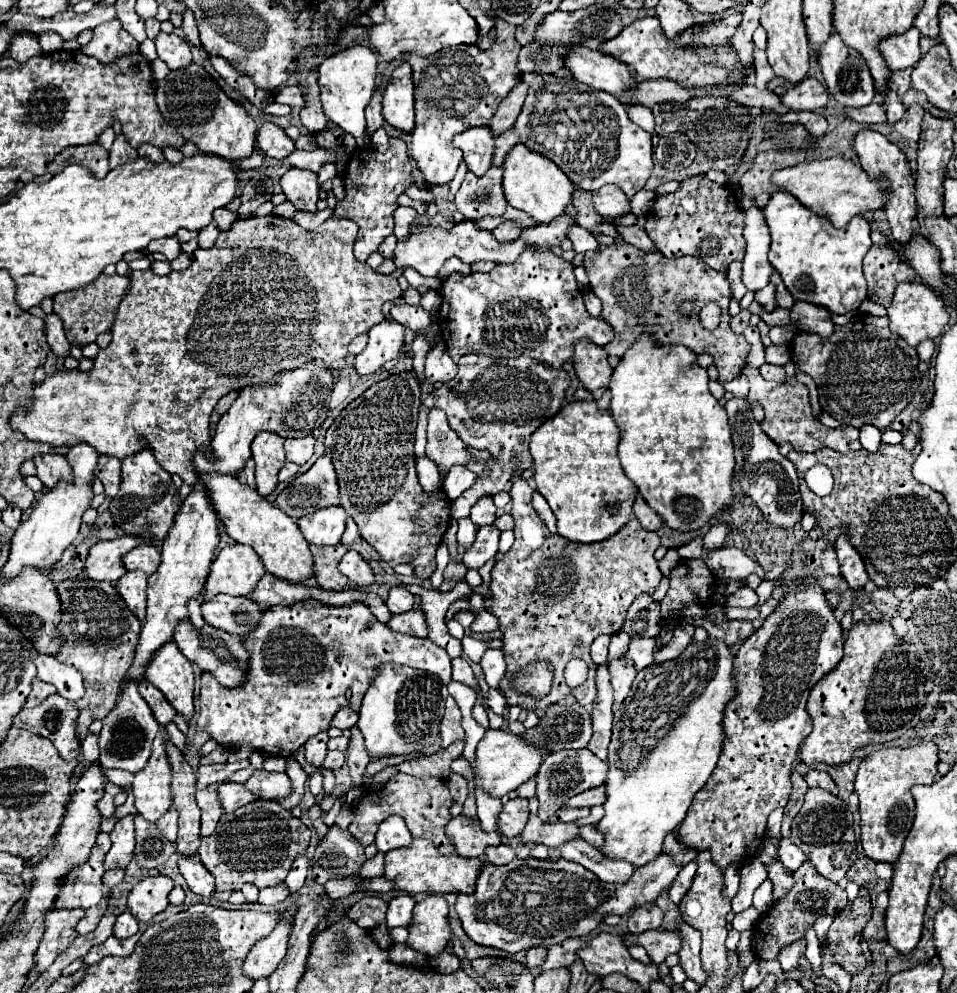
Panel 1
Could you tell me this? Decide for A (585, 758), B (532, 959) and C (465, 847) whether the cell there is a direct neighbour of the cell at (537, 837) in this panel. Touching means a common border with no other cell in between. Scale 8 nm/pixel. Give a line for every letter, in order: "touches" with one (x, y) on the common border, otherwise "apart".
A: touches (543, 819)
B: apart
C: apart

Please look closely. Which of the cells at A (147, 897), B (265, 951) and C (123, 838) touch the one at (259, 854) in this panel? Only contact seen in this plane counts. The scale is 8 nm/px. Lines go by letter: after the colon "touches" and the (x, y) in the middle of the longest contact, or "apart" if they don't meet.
A: apart
B: apart
C: apart

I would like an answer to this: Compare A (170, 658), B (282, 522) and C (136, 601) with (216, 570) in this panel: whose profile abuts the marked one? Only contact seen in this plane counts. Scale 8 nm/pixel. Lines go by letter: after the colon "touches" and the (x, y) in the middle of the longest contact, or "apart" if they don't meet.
A: apart
B: touches (255, 553)
C: apart

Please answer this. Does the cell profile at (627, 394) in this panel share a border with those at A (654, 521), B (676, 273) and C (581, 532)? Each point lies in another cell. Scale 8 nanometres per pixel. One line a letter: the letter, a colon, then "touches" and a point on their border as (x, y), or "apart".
A: touches (650, 507)
B: touches (658, 343)
C: touches (617, 452)

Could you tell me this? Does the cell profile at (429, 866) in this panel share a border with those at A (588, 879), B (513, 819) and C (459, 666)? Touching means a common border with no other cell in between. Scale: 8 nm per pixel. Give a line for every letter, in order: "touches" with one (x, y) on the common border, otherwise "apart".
A: touches (474, 883)
B: apart
C: apart

